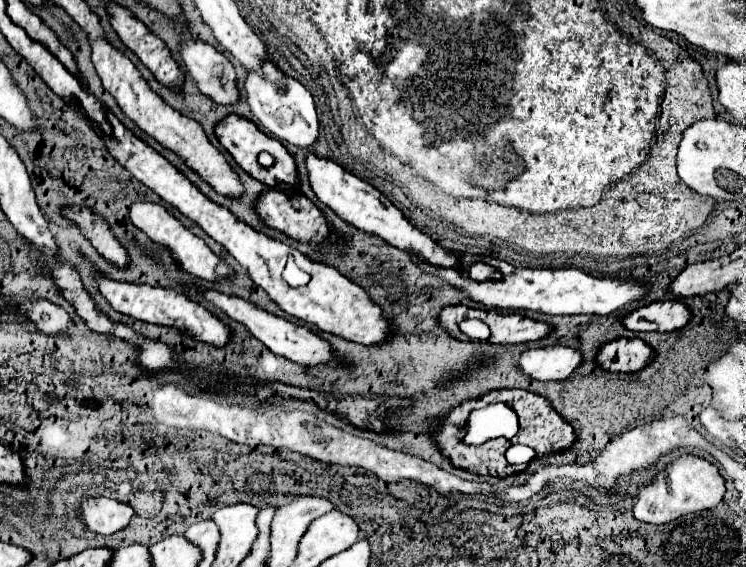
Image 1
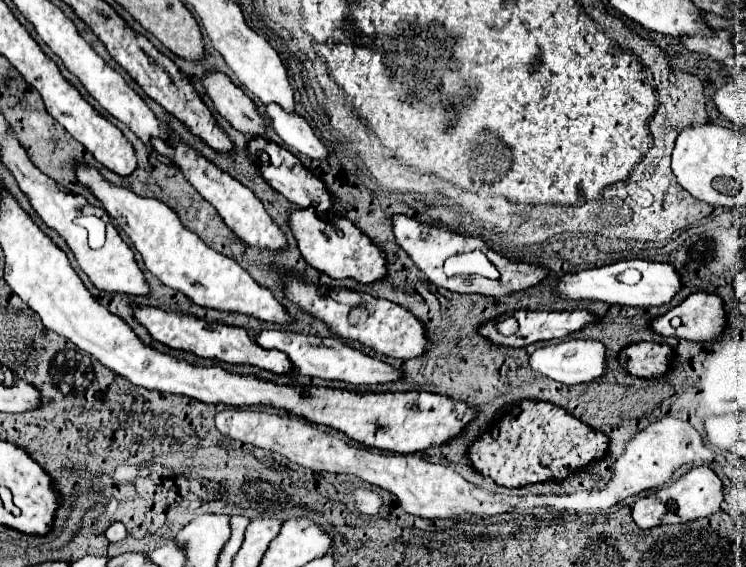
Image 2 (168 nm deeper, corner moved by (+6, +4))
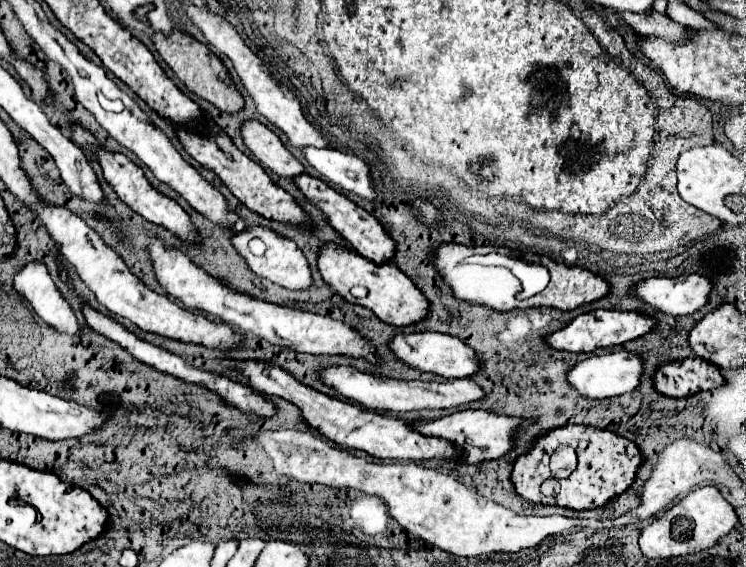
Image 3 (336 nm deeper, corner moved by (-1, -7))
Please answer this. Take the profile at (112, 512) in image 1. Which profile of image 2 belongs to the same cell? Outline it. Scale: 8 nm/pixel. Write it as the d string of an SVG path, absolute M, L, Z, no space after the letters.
M111 522L109 528L105 530L105 536L107 536L107 540L111 540L111 542L123 540L123 536L127 536L125 524L123 524L123 522Z

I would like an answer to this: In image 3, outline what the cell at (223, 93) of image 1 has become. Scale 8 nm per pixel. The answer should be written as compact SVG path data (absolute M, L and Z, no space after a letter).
M246 121L242 127L242 137L246 147L254 153L258 163L272 173L294 179L304 173L302 163L282 145L276 133L272 133L268 127L264 127L258 121Z

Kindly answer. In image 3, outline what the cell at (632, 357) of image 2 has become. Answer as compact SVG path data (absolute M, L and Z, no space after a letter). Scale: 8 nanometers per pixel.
M698 357L668 363L656 373L654 381L656 391L668 397L690 397L700 391L710 391L724 385L720 369Z

